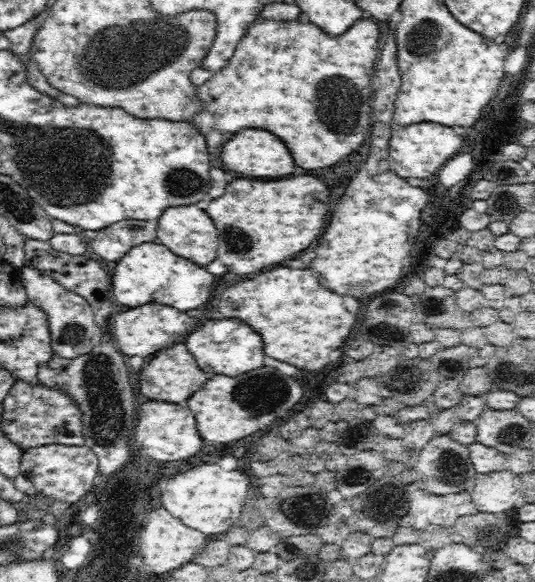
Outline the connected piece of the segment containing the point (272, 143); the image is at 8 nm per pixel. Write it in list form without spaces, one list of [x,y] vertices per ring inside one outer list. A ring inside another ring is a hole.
[[[266,130],[236,132],[234,138],[230,138],[222,148],[222,162],[232,172],[256,178],[288,178],[294,170],[294,160],[284,142],[280,142],[280,138],[276,138]]]

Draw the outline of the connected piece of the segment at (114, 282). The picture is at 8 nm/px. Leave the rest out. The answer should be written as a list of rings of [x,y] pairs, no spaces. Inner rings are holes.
[[[144,242],[132,250],[114,268],[116,276],[111,277],[111,290],[116,294],[116,300],[124,306],[136,308],[146,302],[168,304],[178,310],[192,310],[202,306],[210,298],[210,286],[214,276],[206,269],[206,265],[198,266],[194,262],[172,254],[164,244]],[[162,286],[168,288],[168,294],[162,294]]]

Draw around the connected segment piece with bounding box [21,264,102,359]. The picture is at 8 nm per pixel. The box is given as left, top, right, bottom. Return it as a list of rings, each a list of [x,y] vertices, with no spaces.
[[[25,264],[21,269],[27,298],[46,312],[51,345],[56,355],[60,358],[78,358],[81,354],[88,354],[94,346],[100,344],[102,331],[96,322],[92,307],[85,298],[62,288],[51,276],[42,274],[37,268]]]

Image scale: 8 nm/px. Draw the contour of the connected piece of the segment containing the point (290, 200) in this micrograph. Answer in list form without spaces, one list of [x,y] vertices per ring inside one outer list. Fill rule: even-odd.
[[[294,176],[284,184],[250,178],[230,182],[226,194],[209,202],[205,210],[218,228],[218,258],[236,274],[252,274],[292,260],[324,228],[328,202],[330,190],[316,176]]]

